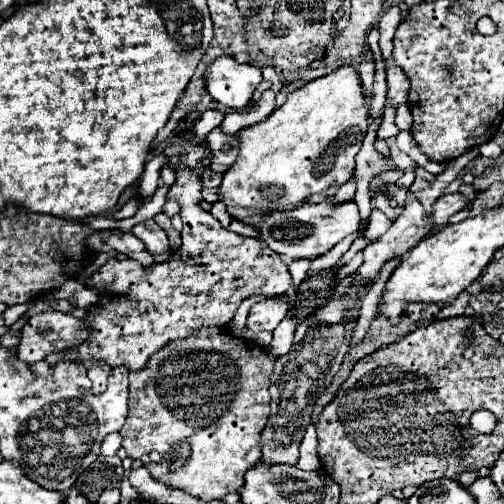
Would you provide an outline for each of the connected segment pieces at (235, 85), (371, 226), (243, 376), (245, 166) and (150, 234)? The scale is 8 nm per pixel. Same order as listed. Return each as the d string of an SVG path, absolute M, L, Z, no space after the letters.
M218 57L206 69L208 93L228 109L242 111L248 107L256 85L262 81L258 67L250 63L236 63L232 57Z
M374 211L375 218L372 219L372 215L370 217L370 221L368 224L368 229L366 229L364 233L364 237L366 239L370 240L376 240L378 237L386 233L390 226L392 225L392 222L386 218L385 214L378 213L379 211Z
M222 327L200 329L184 339L174 339L156 351L144 369L130 371L130 409L120 429L128 457L140 459L150 475L178 487L202 501L222 499L244 485L244 473L262 459L260 433L270 415L270 375L276 357L266 347L232 337Z
M342 65L340 69L292 91L286 103L278 107L266 121L240 131L240 155L230 171L224 173L220 185L222 203L228 207L228 213L238 221L258 227L262 217L270 211L304 205L308 197L322 203L324 199L336 195L338 187L350 181L354 175L354 157L368 133L368 119L370 111L366 105L366 91L358 71L352 65Z
M146 219L146 221L140 221L132 227L132 233L144 241L146 249L152 253L152 255L162 255L162 253L168 253L170 251L170 243L168 243L168 237L166 233L154 223L154 219Z

